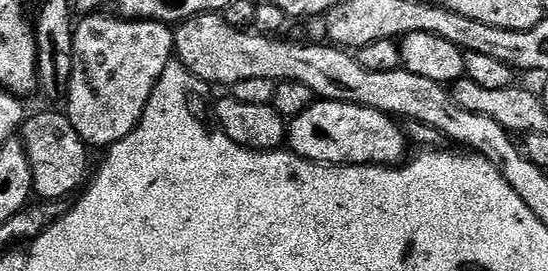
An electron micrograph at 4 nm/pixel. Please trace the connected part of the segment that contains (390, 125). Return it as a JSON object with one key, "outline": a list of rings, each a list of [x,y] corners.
{"outline":[[[315,100],[288,123],[287,146],[308,162],[326,166],[385,166],[400,163],[406,157],[407,139],[390,115],[375,108]]]}

